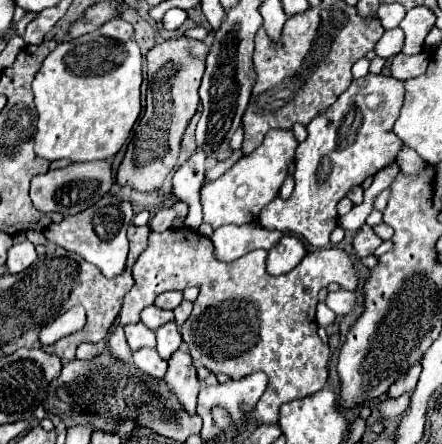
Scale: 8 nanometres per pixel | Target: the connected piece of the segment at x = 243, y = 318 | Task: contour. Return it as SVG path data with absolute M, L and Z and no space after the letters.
M188 227L166 229L162 233L150 233L148 247L144 249L144 253L138 257L138 261L132 267L134 285L124 295L118 319L122 325L138 323L140 311L146 305L152 305L160 293L164 293L168 289L200 287L198 299L194 301L192 317L184 323L184 329L182 329L182 339L188 343L194 363L204 365L212 373L226 373L232 379L240 379L254 371L266 373L270 383L268 383L268 389L264 391L262 399L258 401L258 407L252 413L250 421L278 423L280 407L284 403L302 399L306 395L320 391L328 379L326 363L330 357L330 349L316 333L318 291L322 287L328 287L334 281L340 281L340 287L344 287L344 289L354 289L360 283L360 275L354 271L350 257L342 249L336 249L336 247L316 249L316 251L306 253L306 257L300 261L300 265L296 265L290 273L284 273L278 277L266 273L264 261L266 261L266 251L256 249L256 251L250 251L248 255L240 257L238 261L222 263L214 257L212 241Z

